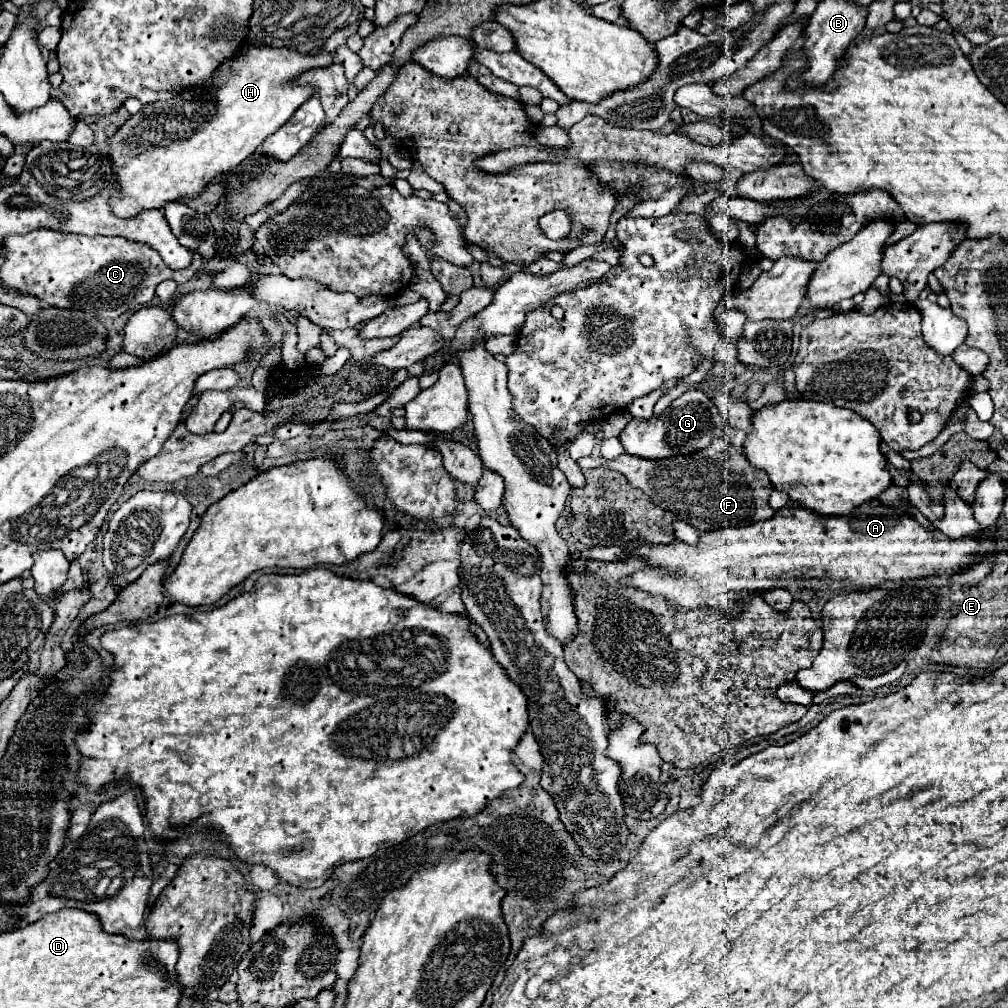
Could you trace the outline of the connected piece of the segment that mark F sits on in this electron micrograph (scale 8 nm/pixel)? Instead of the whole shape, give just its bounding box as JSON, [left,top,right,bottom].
[578,439,774,531]

